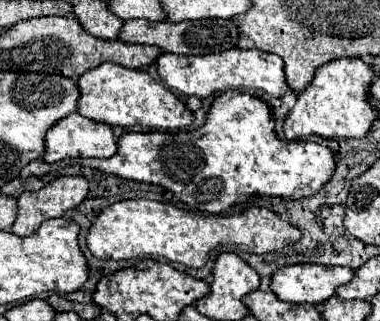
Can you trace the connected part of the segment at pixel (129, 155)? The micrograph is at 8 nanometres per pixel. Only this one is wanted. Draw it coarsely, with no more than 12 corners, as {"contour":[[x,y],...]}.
{"contour":[[219,95],[205,125],[129,131],[103,173],[203,213],[249,195],[301,199],[329,147],[281,141],[267,103]]}

